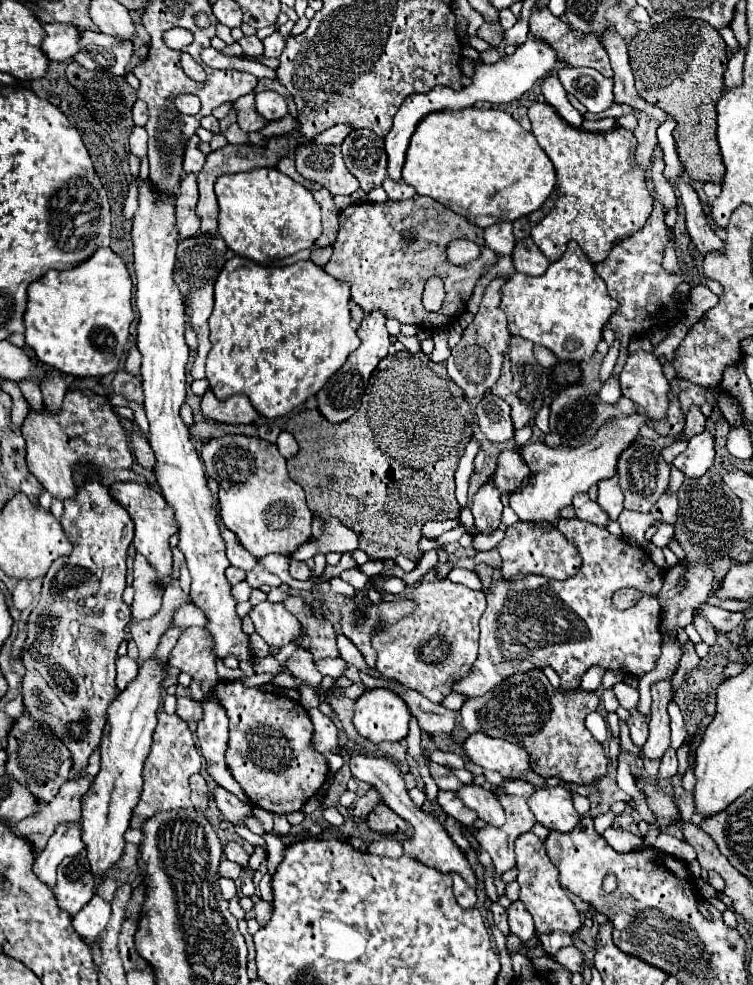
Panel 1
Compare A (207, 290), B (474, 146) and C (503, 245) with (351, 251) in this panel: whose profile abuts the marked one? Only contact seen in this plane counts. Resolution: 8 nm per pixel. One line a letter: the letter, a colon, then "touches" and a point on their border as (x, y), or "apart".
A: apart
B: touches (452, 210)
C: touches (487, 246)

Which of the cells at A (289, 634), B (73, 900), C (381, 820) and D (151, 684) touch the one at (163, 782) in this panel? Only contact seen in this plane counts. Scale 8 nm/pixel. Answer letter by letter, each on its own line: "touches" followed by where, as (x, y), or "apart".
A: apart
B: apart
C: apart
D: touches (144, 765)

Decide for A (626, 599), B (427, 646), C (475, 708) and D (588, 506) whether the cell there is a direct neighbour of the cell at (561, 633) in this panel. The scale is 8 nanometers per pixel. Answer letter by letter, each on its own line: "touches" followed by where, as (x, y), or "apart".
A: touches (621, 588)
B: touches (478, 644)
C: touches (504, 681)
D: touches (590, 523)

